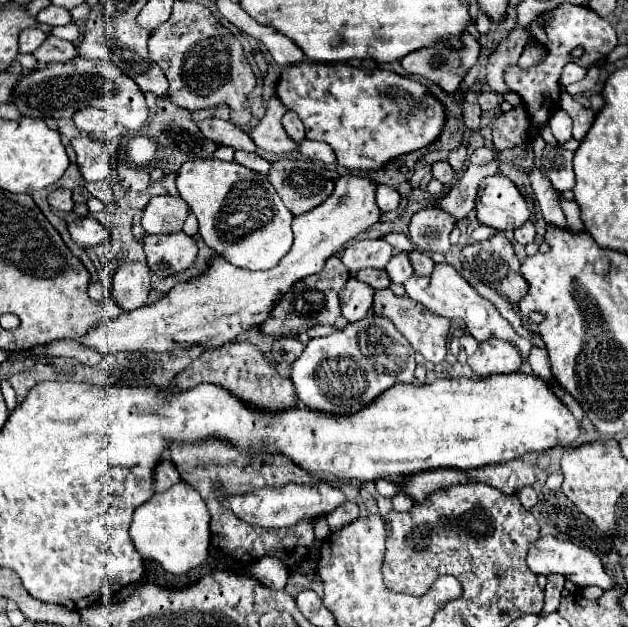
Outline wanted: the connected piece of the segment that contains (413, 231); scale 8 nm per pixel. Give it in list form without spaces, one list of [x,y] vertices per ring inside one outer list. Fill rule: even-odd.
[[[424,208],[416,212],[408,226],[408,238],[424,252],[442,252],[450,250],[450,232],[456,220],[436,208]]]

